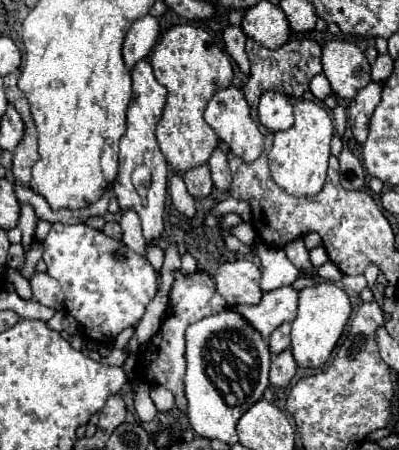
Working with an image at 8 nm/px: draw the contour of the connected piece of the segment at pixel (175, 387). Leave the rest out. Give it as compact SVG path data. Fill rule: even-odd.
M181 271L175 273L175 283L169 295L169 301L173 305L173 313L163 321L161 331L149 341L145 353L143 353L143 377L163 385L175 395L175 405L185 411L185 391L183 391L183 375L185 375L185 329L191 323L201 321L203 317L215 315L225 311L229 305L221 295L215 291L215 283L207 273L193 273L185 277ZM149 365L149 369L147 369Z

